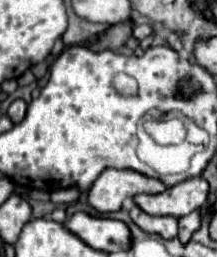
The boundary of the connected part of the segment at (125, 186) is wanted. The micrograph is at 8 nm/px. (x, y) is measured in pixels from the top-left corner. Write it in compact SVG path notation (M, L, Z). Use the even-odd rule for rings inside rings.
M105 169L87 193L87 203L97 213L119 211L125 197L135 197L139 193L163 193L165 185L159 179L145 177L131 169Z

